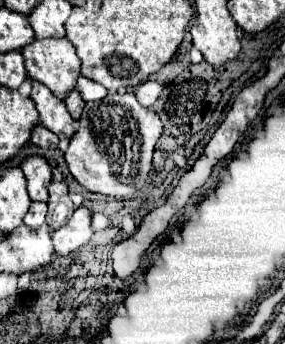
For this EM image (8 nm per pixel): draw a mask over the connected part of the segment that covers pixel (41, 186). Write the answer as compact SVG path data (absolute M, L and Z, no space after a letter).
M27 156L21 162L21 170L27 178L27 190L31 200L47 202L47 186L51 182L51 166L43 156Z

